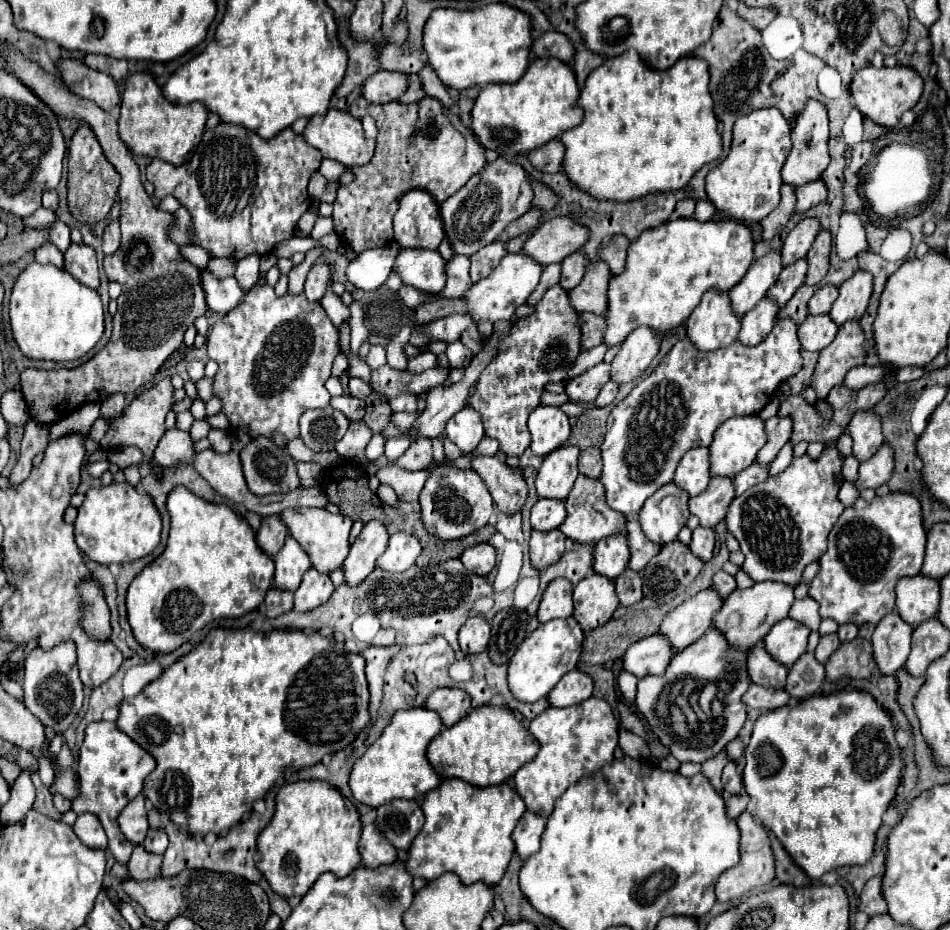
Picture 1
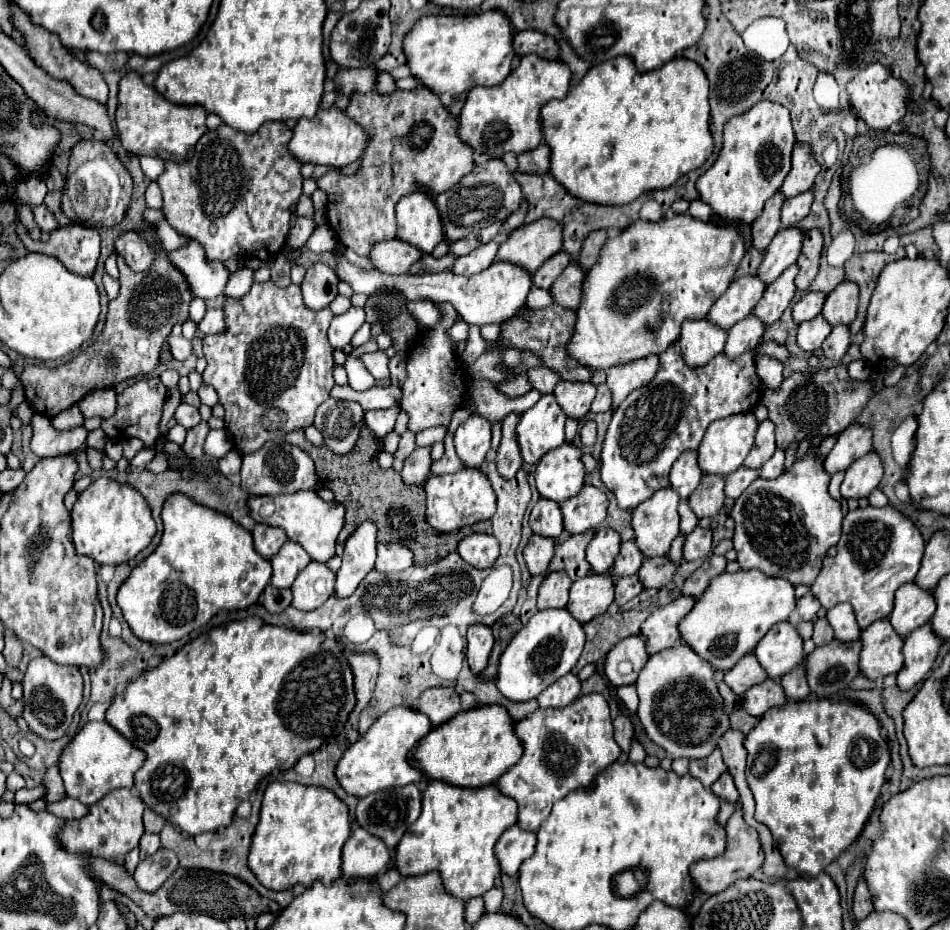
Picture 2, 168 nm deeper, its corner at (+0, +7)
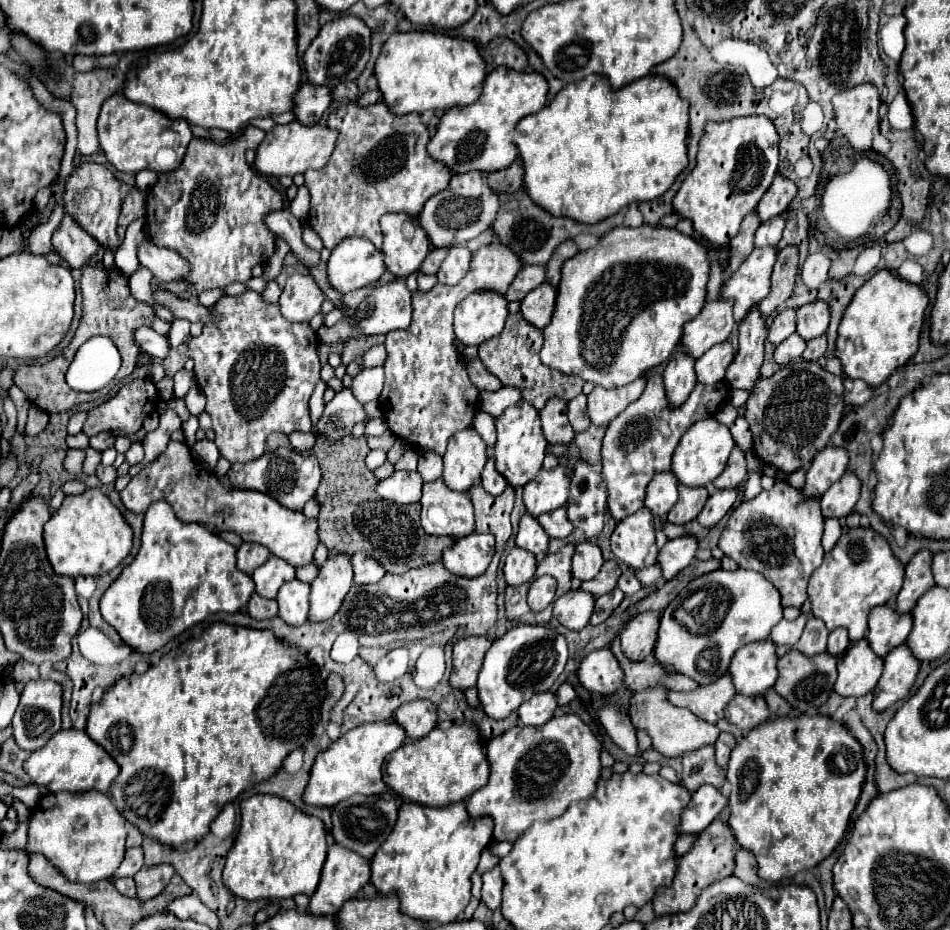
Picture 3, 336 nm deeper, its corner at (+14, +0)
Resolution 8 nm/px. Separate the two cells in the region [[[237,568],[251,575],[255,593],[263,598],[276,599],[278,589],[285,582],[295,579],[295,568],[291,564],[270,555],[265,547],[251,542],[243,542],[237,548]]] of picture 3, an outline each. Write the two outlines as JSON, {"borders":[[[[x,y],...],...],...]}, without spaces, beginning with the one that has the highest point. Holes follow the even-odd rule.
{"borders":[[[[243,542],[240,548],[237,548],[237,568],[240,572],[251,575],[258,567],[269,560],[270,551],[261,545]]],[[[271,555],[262,567],[256,568],[251,578],[255,584],[255,593],[263,598],[276,599],[278,589],[285,582],[295,579],[295,568],[285,560]]]]}

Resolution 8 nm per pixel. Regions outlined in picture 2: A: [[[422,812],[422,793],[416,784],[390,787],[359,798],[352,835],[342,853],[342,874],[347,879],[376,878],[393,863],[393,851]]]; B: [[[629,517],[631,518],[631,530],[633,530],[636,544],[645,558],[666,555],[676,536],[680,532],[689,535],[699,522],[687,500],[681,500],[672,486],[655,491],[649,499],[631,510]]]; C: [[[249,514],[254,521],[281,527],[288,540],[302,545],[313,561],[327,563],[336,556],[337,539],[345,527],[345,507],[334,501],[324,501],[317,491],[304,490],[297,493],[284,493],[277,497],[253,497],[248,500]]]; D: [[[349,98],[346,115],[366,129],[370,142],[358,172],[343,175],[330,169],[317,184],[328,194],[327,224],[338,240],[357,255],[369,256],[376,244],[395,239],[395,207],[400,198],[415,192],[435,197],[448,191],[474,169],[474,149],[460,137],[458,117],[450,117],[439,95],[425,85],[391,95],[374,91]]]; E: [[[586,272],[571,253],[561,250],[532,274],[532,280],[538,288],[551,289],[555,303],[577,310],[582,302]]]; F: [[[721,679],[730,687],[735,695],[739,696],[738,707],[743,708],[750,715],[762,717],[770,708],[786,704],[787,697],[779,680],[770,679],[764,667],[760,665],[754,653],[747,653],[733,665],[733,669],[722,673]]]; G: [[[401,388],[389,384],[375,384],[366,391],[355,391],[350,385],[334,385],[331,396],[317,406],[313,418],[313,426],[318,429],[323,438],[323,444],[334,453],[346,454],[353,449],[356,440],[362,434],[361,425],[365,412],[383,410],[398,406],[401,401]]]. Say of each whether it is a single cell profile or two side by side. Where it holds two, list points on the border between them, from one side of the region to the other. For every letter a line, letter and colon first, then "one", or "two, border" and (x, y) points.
A: two, border (356, 825), (358, 824), (372, 834), (375, 834), (392, 852)
B: two, border (680, 499), (677, 513), (679, 515), (678, 528), (681, 531)
C: one
D: one
E: two, border (573, 260), (555, 279), (551, 288)
F: two, border (769, 678), (750, 686), (739, 696)
G: two, border (331, 397), (356, 402), (365, 411)

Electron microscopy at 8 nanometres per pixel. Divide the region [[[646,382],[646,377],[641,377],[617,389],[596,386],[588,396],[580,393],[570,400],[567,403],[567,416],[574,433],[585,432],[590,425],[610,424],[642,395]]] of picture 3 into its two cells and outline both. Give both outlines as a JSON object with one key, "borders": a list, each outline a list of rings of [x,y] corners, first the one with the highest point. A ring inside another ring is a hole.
{"borders":[[[[641,377],[617,389],[604,389],[601,386],[593,388],[587,396],[587,411],[591,425],[610,424],[631,402],[642,395],[646,382],[646,377]]],[[[580,393],[567,403],[567,416],[574,433],[585,432],[590,427],[591,421],[590,417],[588,417],[586,395]]]]}

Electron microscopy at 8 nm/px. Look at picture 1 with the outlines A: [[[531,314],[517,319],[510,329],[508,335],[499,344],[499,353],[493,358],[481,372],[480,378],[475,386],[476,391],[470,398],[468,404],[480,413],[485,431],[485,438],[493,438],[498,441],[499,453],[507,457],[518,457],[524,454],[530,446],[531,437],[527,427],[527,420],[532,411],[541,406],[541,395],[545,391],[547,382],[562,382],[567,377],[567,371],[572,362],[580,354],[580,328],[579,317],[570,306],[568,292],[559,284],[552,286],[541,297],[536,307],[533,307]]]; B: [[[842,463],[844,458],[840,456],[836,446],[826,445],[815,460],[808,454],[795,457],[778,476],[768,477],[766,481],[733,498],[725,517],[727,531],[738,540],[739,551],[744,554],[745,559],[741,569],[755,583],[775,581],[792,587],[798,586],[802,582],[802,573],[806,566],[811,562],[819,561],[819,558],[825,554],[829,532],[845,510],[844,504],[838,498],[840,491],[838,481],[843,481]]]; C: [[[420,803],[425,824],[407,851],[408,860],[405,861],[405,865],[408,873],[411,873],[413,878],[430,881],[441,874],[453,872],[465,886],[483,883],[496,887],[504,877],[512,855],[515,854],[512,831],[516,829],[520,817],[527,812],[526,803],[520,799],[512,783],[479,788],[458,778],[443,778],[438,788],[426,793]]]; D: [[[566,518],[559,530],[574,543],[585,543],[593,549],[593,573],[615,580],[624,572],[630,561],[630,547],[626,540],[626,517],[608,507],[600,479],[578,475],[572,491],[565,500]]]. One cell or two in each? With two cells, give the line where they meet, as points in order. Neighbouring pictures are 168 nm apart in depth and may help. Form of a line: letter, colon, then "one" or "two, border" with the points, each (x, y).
A: one
B: one
C: one
D: two, border (624, 534), (614, 533), (601, 537), (591, 546)

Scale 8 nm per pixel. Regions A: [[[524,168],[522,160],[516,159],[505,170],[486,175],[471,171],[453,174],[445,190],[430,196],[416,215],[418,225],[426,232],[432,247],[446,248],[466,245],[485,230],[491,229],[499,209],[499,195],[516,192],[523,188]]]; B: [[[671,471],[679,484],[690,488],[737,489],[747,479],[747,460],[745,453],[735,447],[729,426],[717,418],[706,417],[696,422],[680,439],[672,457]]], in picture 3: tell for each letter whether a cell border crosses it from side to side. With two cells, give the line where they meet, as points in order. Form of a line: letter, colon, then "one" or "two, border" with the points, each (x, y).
A: two, border (485, 175), (485, 183), (498, 195)
B: two, border (734, 446), (729, 451), (726, 465), (710, 483), (710, 486)

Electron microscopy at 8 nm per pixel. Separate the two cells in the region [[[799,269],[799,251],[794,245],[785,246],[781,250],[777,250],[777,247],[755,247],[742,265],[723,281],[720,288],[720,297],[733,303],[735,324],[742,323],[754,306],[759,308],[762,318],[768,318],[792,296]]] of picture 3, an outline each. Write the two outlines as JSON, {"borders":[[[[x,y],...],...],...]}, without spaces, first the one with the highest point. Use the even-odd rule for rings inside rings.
{"borders":[[[[788,245],[778,251],[772,271],[771,292],[757,305],[762,318],[768,318],[778,306],[781,306],[792,296],[799,269],[799,251],[797,247]]],[[[755,247],[742,265],[723,281],[720,297],[733,303],[735,324],[742,323],[750,309],[770,294],[778,251],[777,247]]]]}

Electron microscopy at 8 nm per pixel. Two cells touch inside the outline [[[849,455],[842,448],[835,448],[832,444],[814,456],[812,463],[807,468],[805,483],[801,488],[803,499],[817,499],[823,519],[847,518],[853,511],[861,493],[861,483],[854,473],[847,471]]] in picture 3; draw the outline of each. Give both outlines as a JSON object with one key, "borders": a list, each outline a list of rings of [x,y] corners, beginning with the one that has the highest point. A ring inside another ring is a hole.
{"borders":[[[[832,444],[814,456],[812,463],[807,468],[805,483],[801,488],[803,499],[817,499],[829,490],[832,484],[840,480],[846,473],[849,455],[842,448],[835,448]]],[[[846,471],[840,480],[832,484],[820,497],[820,511],[823,519],[847,518],[853,511],[861,493],[861,483],[854,473]]]]}

